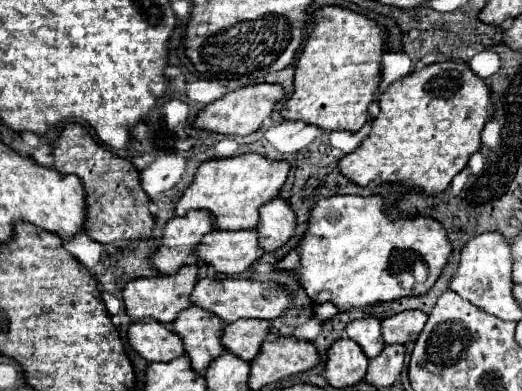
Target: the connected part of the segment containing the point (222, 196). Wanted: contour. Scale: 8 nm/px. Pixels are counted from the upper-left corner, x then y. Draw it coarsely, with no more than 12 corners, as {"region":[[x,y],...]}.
{"region":[[240,154],[200,164],[176,214],[208,210],[248,230],[278,196],[288,160]]}

